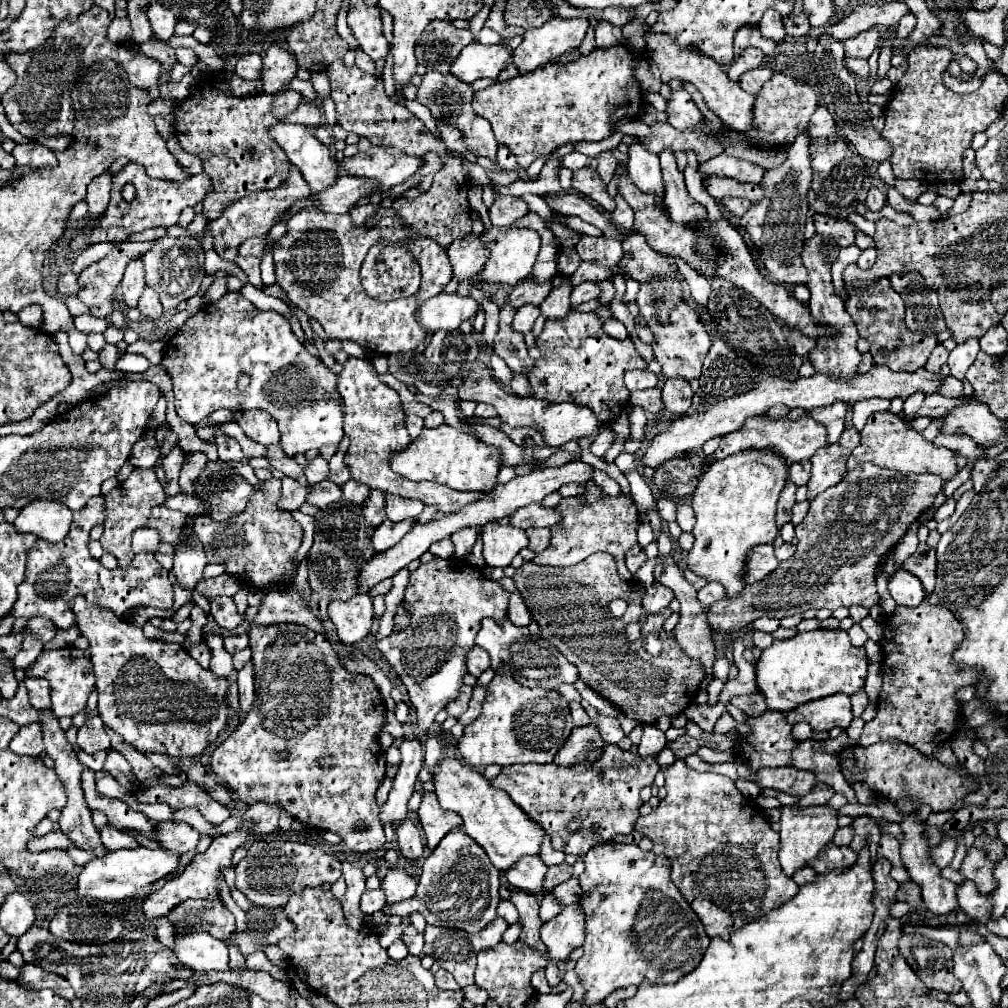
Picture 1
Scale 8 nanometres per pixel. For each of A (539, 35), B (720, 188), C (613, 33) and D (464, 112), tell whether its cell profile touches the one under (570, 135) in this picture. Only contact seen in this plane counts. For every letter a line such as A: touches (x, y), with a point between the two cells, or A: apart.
A: touches (538, 66)
B: apart
C: touches (609, 46)
D: touches (485, 120)

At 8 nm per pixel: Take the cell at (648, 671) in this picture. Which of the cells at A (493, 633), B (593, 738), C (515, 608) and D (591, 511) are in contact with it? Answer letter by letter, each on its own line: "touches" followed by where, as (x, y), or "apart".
A: touches (561, 653)
B: apart
C: touches (525, 605)
D: touches (578, 562)

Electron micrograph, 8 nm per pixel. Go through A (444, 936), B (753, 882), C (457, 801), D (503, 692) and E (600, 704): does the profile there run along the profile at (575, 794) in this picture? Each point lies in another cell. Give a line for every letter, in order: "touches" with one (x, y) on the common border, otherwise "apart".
A: apart
B: touches (634, 822)
C: touches (518, 807)
D: touches (527, 763)
E: apart

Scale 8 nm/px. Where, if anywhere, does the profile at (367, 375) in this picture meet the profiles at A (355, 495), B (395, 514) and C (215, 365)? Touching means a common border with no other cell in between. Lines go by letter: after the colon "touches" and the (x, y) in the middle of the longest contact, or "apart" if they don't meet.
A: touches (362, 482)
B: touches (406, 498)
C: touches (343, 419)

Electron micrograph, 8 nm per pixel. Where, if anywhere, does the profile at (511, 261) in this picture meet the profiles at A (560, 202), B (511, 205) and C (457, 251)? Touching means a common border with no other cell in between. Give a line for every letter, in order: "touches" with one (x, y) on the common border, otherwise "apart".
A: apart
B: touches (503, 226)
C: touches (489, 253)

